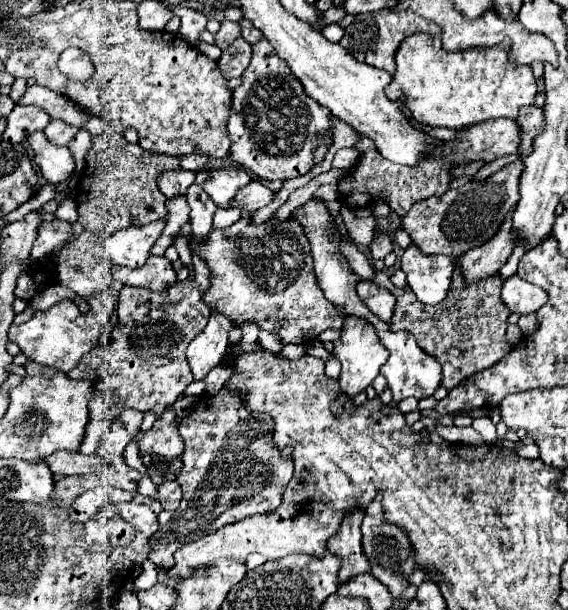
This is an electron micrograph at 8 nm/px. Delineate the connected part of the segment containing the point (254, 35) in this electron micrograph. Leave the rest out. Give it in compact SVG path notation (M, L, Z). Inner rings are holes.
M241 19L239 23L241 23L241 29L243 29L243 39L245 39L247 43L255 45L255 43L257 43L257 41L263 37L263 33L261 33L257 27L253 27L253 23L251 23L251 21Z

